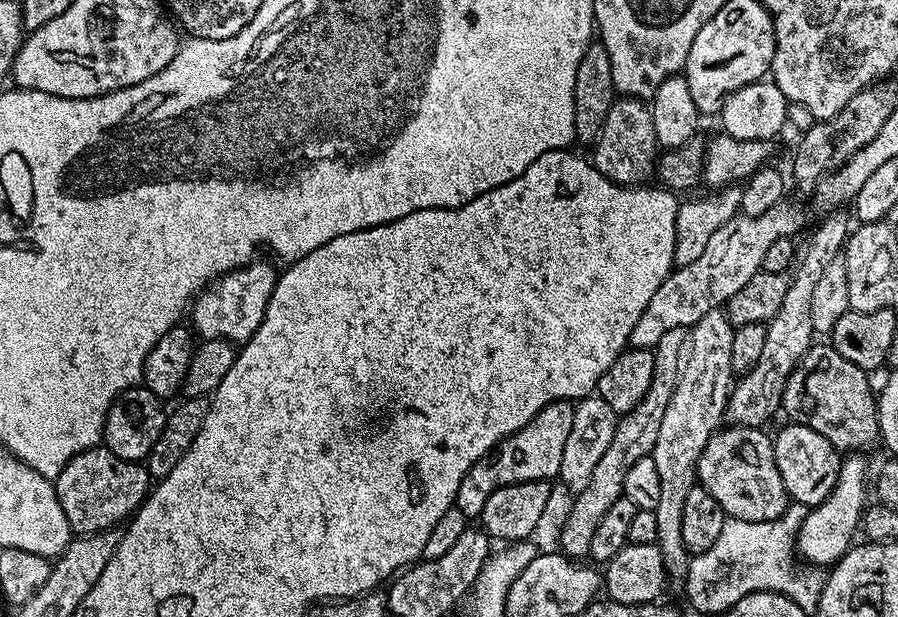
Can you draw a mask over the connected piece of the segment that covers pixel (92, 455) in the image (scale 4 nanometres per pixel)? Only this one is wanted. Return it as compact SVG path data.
M106 446L79 452L70 458L54 483L62 514L66 514L66 522L70 522L73 533L76 534L115 529L119 520L127 521L135 513L150 491L147 467L134 460L118 458L118 454Z

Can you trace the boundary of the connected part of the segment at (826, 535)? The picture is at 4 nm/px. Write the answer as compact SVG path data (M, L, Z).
M859 455L852 456L843 461L840 465L838 482L834 490L824 499L821 504L815 505L809 511L807 518L800 526L800 533L797 534L794 544L805 556L807 563L812 566L831 566L853 547L852 535L858 532L862 524L862 517L866 507L864 501L864 464L859 460Z

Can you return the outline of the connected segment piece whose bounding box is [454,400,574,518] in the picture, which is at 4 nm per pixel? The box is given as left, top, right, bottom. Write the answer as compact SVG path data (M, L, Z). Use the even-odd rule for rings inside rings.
M555 400L550 402L522 430L510 434L500 441L491 452L462 478L458 486L455 507L467 518L479 517L480 511L486 506L486 498L507 484L530 482L531 480L547 480L559 477L562 466L562 450L566 450L566 438L570 438L570 426L574 426L574 404L571 400Z

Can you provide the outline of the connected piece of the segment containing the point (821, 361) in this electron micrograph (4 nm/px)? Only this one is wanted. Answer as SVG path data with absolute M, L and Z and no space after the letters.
M813 343L812 347L806 350L804 357L796 363L796 369L786 382L782 401L783 415L788 415L789 421L808 424L810 430L818 430L818 434L822 434L822 438L826 438L837 450L872 448L880 440L880 415L876 413L877 393L874 388L872 392L868 380L870 380L869 373L854 366L854 362L846 362L846 358L842 358L842 354L838 354L838 350L834 350L831 343Z

